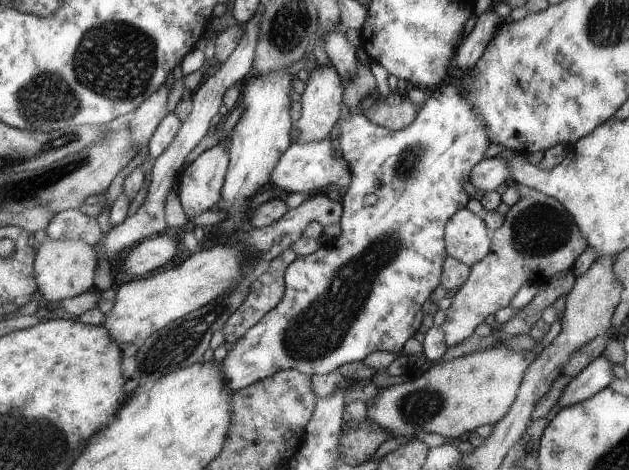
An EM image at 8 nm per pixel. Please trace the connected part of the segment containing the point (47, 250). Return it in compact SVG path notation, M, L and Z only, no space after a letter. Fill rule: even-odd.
M48 239L35 254L35 279L42 297L49 301L49 307L89 291L95 285L95 269L98 267L94 246L79 240Z

